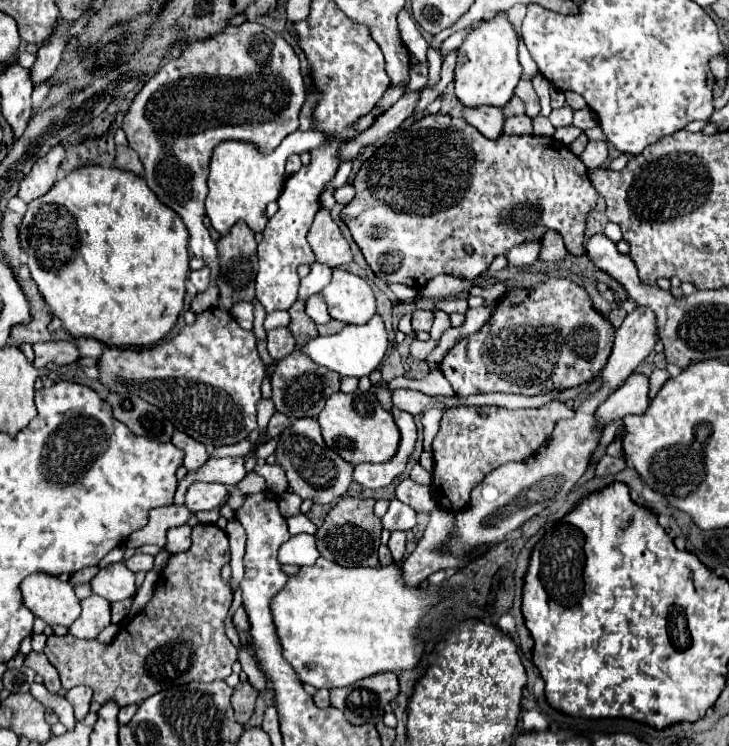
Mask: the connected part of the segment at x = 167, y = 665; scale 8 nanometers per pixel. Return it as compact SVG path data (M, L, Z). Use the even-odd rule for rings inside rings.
M198 523L192 529L192 547L184 553L170 555L160 573L152 601L110 645L102 645L96 639L76 639L72 635L48 637L44 655L56 667L62 687L92 687L94 697L90 711L96 713L110 699L124 707L140 703L174 685L226 679L238 659L236 647L228 639L224 625L232 605L232 591L220 577L226 563L230 563L226 533L216 525Z

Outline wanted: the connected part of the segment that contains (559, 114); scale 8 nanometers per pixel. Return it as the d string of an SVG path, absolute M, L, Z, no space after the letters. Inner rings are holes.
M564 105L560 109L554 109L550 113L550 121L554 127L564 127L564 125L572 125L572 113L574 109L570 105Z

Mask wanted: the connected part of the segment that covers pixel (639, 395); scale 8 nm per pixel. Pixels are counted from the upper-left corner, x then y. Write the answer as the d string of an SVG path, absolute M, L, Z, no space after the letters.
M636 373L628 377L628 381L612 393L598 409L596 415L600 417L600 425L608 425L614 419L622 419L628 413L640 415L650 405L650 379L644 373Z

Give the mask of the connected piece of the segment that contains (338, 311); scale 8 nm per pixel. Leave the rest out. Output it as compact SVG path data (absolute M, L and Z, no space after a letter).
M344 269L332 271L332 281L320 291L332 319L344 323L366 323L376 313L376 301L370 285Z

